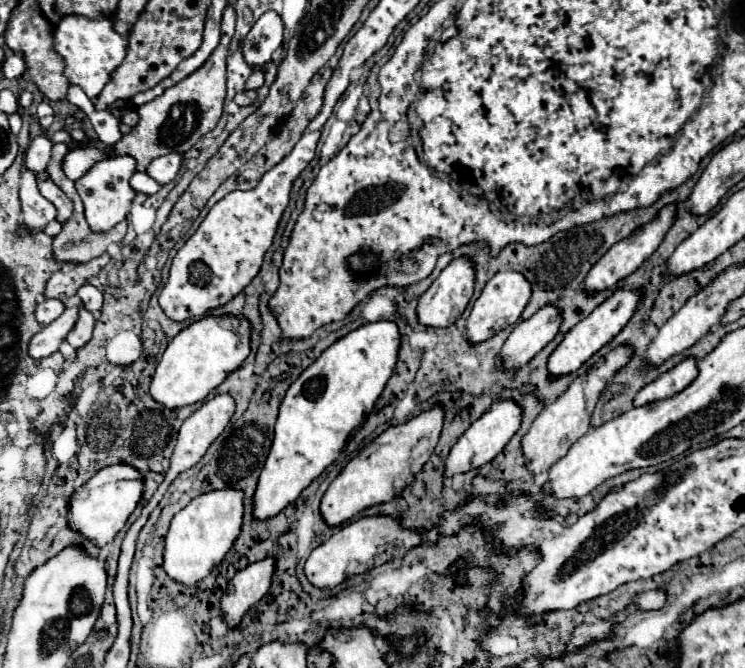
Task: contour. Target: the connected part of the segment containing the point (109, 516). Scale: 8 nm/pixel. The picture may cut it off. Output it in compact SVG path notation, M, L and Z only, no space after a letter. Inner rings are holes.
M115 464L99 470L89 482L85 482L79 490L73 492L69 500L67 522L69 528L79 532L83 538L93 542L97 548L113 542L117 532L125 526L127 518L135 510L139 498L143 494L143 474L129 464Z

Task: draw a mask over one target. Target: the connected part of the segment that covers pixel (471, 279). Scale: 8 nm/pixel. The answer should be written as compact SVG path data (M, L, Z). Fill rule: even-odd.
M455 258L435 280L433 284L421 294L417 302L417 320L421 326L427 328L447 328L451 326L467 308L471 296L473 296L473 284L475 284L475 272L469 258Z

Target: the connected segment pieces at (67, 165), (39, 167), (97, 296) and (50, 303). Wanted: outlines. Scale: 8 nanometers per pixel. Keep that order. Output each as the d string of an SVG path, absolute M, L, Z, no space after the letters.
M83 146L83 148L73 148L69 150L69 154L65 156L63 160L63 170L67 174L67 178L71 180L77 180L81 178L95 162L103 160L105 158L105 152L99 150L99 148L93 148L93 146Z
M37 136L31 140L29 148L27 148L27 156L25 156L25 166L29 170L33 170L35 174L43 172L49 164L49 158L51 158L51 148L53 148L53 142L47 138L47 136Z
M85 284L85 286L81 286L81 288L77 290L77 296L81 298L83 306L97 318L97 316L99 316L99 310L101 310L101 306L103 306L103 294L101 294L95 286Z
M45 298L45 300L41 300L41 302L37 304L35 318L37 318L39 324L47 326L47 324L51 324L53 320L57 320L57 318L63 314L63 310L65 310L65 306L63 306L61 300L57 300L57 298Z

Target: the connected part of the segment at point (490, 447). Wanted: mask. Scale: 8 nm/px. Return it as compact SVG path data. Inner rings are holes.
M511 400L495 402L491 406L491 410L487 410L477 422L473 422L467 428L467 432L459 438L459 442L451 448L449 458L445 462L443 476L451 478L455 474L465 474L465 472L469 472L473 468L479 468L479 466L491 462L507 446L511 436L519 430L519 424L521 424L521 408L515 402L511 402Z

